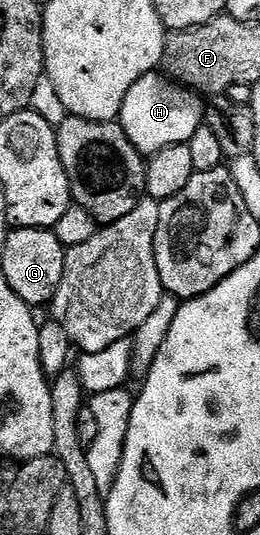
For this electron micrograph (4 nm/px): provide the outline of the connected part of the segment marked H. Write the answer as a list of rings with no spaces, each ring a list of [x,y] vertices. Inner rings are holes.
[[[162,72],[147,73],[133,87],[129,87],[129,95],[125,95],[125,103],[121,107],[117,121],[123,126],[125,135],[144,155],[154,155],[162,149],[174,145],[186,145],[199,126],[204,124],[204,98],[190,90],[186,85],[172,81]]]

